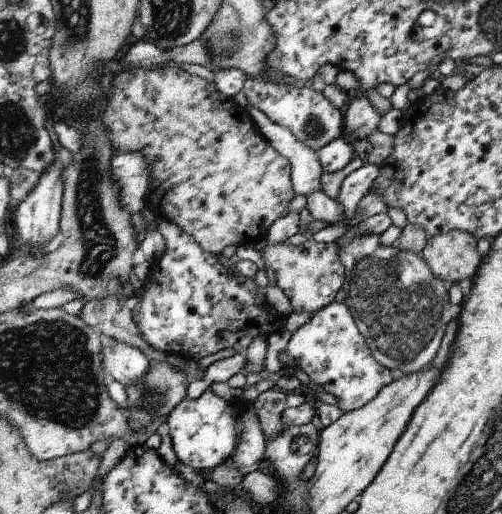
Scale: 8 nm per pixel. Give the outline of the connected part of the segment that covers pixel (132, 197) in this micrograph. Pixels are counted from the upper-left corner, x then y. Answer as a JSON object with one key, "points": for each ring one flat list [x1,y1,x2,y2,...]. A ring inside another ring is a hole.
{"points":[[141,152,115,154,111,162,111,174,121,189,121,205,128,212,142,212,144,195,151,183,151,168]]}

